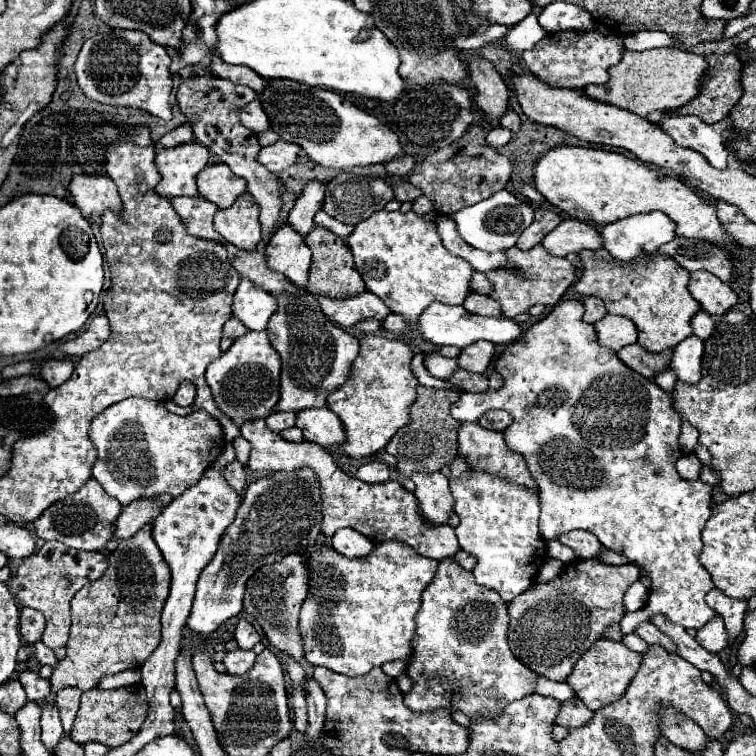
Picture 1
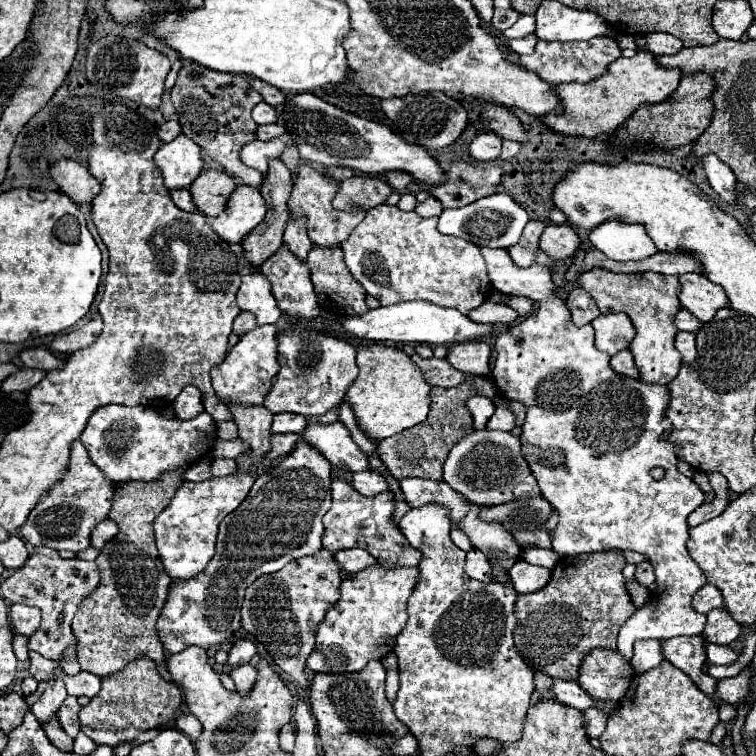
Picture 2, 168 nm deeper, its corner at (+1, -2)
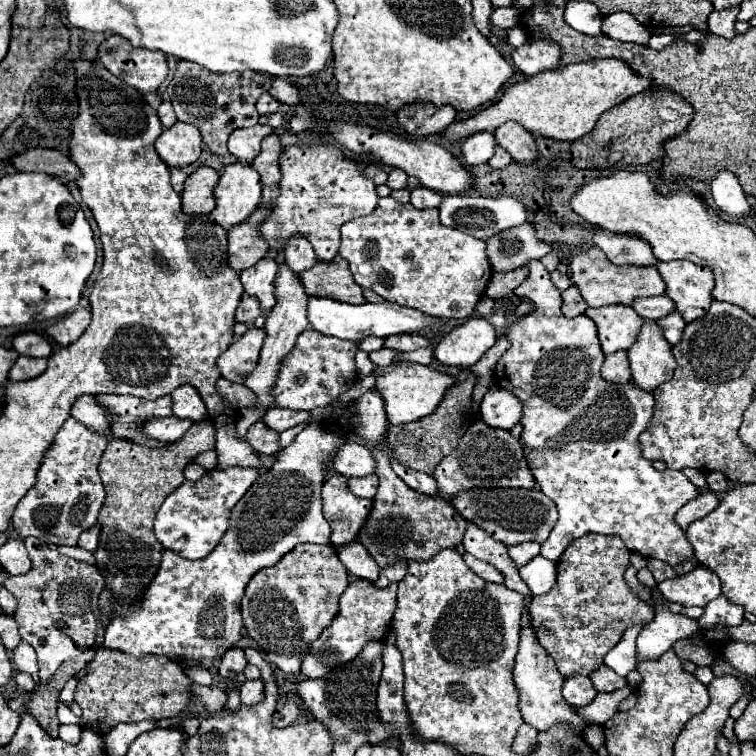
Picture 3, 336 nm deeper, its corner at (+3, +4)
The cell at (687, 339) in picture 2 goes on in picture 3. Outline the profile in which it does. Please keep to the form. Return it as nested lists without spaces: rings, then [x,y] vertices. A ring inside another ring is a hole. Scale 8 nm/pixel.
[[[673,312],[673,314],[657,320],[657,322],[665,330],[665,338],[669,340],[671,346],[675,346],[677,342],[681,342],[681,334],[683,334],[683,330],[685,330],[687,324],[685,324],[685,320],[681,318],[679,312]]]

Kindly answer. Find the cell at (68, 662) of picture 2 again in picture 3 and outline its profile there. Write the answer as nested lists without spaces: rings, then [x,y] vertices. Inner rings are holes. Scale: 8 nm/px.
[[[89,648],[81,656],[63,662],[49,684],[45,684],[45,686],[41,684],[41,686],[37,686],[31,692],[31,700],[27,704],[27,712],[37,718],[37,722],[41,724],[41,728],[49,736],[53,736],[53,738],[59,736],[59,720],[57,720],[57,712],[55,712],[57,710],[57,702],[59,702],[59,692],[63,690],[65,682],[73,674],[81,672],[93,660],[93,656],[95,656],[95,652]]]

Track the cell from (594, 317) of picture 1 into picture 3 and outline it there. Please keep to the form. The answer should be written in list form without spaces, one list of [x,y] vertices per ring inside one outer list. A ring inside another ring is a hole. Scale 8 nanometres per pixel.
[[[569,286],[561,296],[563,296],[563,308],[561,310],[567,318],[575,318],[575,316],[583,314],[583,310],[587,310],[587,304],[583,302],[577,286]]]

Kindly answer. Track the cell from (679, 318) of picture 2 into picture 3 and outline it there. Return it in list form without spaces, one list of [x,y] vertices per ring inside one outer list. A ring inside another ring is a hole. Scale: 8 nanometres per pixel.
[[[669,296],[637,298],[635,304],[633,304],[633,308],[635,308],[635,312],[637,312],[641,318],[653,318],[653,320],[659,320],[659,318],[663,318],[665,314],[675,312],[673,300],[671,300]]]

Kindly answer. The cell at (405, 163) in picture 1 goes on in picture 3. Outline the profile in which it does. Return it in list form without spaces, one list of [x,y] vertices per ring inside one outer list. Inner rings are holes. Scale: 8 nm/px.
[[[393,168],[393,170],[389,172],[387,186],[389,186],[391,190],[401,190],[401,188],[405,188],[405,186],[407,186],[407,174],[405,174],[403,170],[399,170],[399,168]]]

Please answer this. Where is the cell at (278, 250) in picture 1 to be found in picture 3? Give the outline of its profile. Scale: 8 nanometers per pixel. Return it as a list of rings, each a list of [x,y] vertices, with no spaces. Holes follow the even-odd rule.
[[[279,262],[279,272],[275,278],[275,300],[277,300],[277,304],[273,306],[273,310],[269,312],[267,322],[265,322],[267,338],[265,338],[265,344],[261,350],[261,360],[257,364],[257,370],[253,370],[253,374],[245,380],[245,386],[249,386],[259,398],[257,408],[271,408],[273,406],[271,388],[273,388],[273,380],[279,372],[279,362],[283,356],[287,356],[291,352],[297,336],[309,326],[309,320],[305,314],[305,306],[309,304],[309,294],[305,294],[305,286],[301,286],[299,274],[293,274],[293,270],[287,268],[287,262]]]

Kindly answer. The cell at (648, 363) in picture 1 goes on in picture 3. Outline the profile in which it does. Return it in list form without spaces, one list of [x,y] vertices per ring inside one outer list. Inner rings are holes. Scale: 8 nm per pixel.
[[[619,350],[619,352],[613,352],[605,358],[603,366],[601,366],[601,376],[609,382],[617,382],[617,384],[623,384],[623,382],[629,382],[631,380],[631,370],[629,370],[629,360],[627,360],[627,352],[625,350]]]

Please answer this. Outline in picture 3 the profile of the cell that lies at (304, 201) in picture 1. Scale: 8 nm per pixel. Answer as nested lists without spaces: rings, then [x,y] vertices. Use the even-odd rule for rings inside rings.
[[[295,234],[293,238],[289,238],[289,242],[285,242],[283,258],[285,258],[287,266],[297,274],[309,270],[317,262],[311,242],[307,238],[301,238],[301,234]]]

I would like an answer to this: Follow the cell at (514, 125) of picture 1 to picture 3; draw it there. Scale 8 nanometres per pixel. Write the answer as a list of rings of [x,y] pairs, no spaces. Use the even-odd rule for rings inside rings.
[[[495,146],[495,154],[493,154],[493,158],[489,160],[489,166],[493,166],[493,168],[505,168],[511,160],[513,160],[513,158],[509,158],[509,152],[507,152],[505,148]]]

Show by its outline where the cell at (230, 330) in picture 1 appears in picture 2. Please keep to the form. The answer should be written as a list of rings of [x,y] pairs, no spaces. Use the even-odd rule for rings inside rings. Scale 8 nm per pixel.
[[[241,312],[241,314],[235,318],[235,322],[233,322],[233,332],[235,332],[237,336],[243,336],[243,334],[251,332],[255,326],[257,326],[257,324],[255,324],[255,316],[253,316],[251,312]]]

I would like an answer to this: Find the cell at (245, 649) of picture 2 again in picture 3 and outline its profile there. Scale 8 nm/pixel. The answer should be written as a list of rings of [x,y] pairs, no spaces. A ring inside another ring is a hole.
[[[231,648],[225,652],[225,656],[219,662],[219,674],[225,678],[233,678],[235,674],[243,672],[245,664],[247,664],[247,658],[243,648]]]

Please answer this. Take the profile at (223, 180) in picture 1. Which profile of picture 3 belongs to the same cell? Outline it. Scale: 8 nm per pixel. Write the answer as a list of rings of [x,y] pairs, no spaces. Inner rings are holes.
[[[207,166],[197,168],[185,180],[185,190],[181,194],[185,214],[209,214],[215,208],[213,190],[217,186],[219,172]]]

